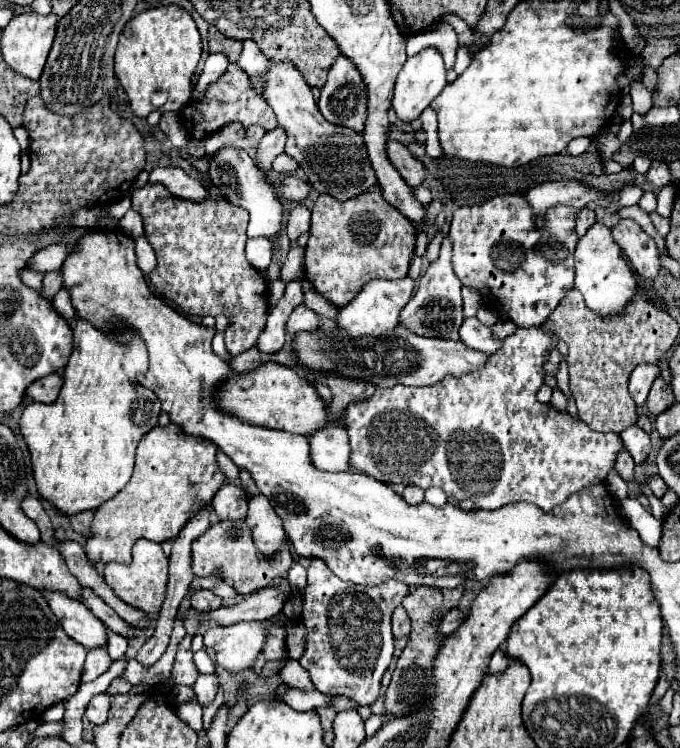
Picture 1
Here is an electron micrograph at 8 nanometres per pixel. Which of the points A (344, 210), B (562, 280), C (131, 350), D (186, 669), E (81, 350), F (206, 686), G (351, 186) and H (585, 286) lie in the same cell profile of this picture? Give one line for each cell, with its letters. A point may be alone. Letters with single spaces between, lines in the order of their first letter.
A
B
C E
D
F
G
H

